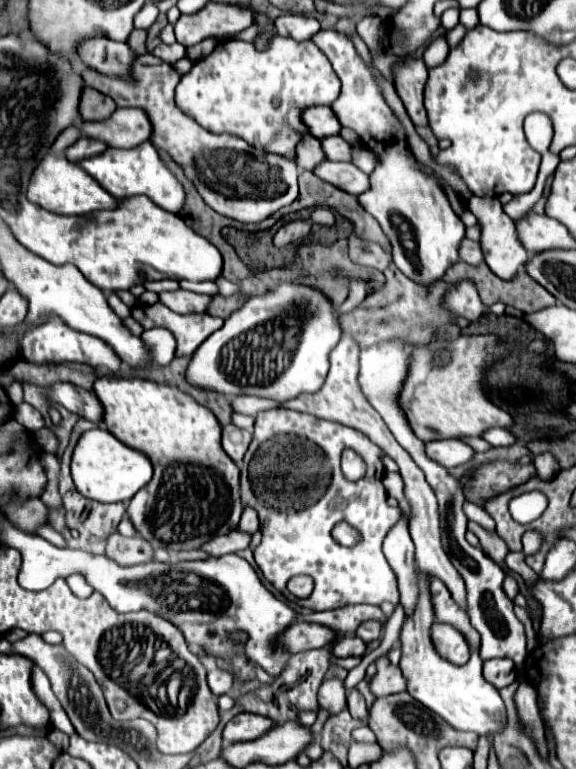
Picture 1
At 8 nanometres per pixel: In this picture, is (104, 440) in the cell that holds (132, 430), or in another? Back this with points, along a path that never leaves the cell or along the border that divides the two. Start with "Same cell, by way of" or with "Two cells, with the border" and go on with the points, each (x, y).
Two cells, with the border (103, 426), (109, 429), (109, 432), (114, 434), (120, 441), (123, 441), (123, 444), (146, 455)

